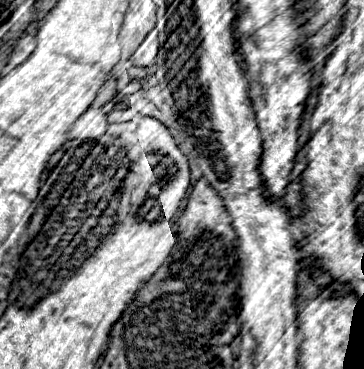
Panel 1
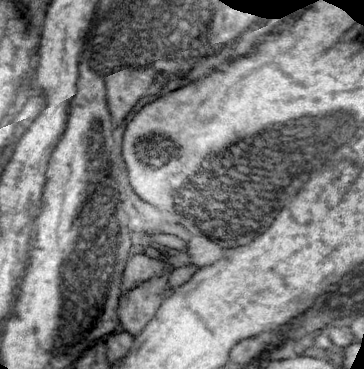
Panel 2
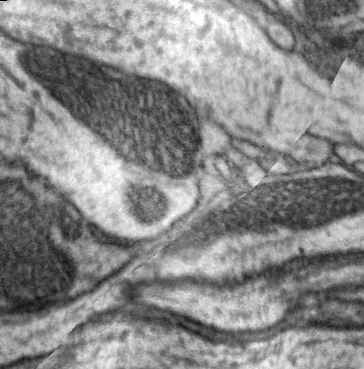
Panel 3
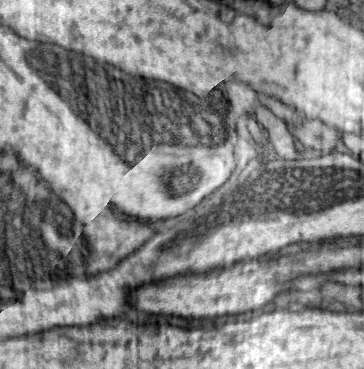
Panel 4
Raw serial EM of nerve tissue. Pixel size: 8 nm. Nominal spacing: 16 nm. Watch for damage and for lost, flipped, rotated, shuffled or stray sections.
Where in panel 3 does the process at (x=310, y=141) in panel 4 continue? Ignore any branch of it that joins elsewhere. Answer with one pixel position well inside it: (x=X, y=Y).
(x=306, y=150)

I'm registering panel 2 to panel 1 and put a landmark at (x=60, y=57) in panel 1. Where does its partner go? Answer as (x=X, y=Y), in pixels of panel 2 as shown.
(x=212, y=328)

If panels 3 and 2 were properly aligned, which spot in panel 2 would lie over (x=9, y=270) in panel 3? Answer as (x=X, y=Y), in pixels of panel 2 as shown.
(x=128, y=20)

